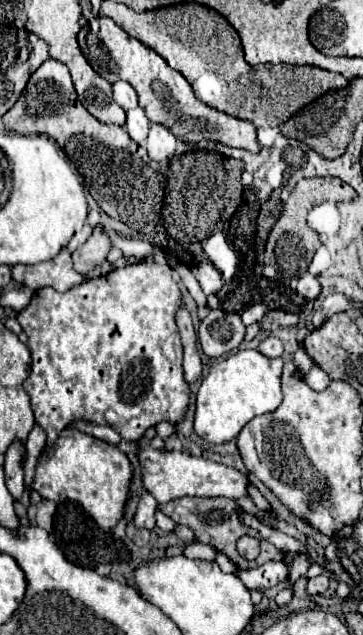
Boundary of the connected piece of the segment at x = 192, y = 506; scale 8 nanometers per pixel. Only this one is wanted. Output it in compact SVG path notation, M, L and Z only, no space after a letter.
M185 496L185 498L171 500L171 502L167 502L167 504L161 504L159 510L161 510L163 514L167 514L175 524L185 524L187 528L191 528L193 534L195 534L195 542L209 544L209 546L213 546L217 552L227 554L227 556L235 562L235 566L241 568L241 570L257 568L257 566L261 566L261 564L265 564L265 562L269 562L269 560L285 560L285 556L287 556L283 550L275 548L273 544L269 544L269 542L265 542L265 540L261 540L261 554L259 554L255 560L249 562L249 560L245 560L245 558L241 558L241 556L237 554L235 544L237 544L237 540L239 540L241 536L249 534L249 536L259 538L257 530L253 530L253 528L249 528L249 526L245 526L245 524L241 522L241 512L251 514L251 516L255 516L257 520L269 520L269 518L275 518L275 516L277 516L275 510L259 510L259 508L253 504L251 496L243 496L243 500L227 500L227 498L195 498L195 496Z

